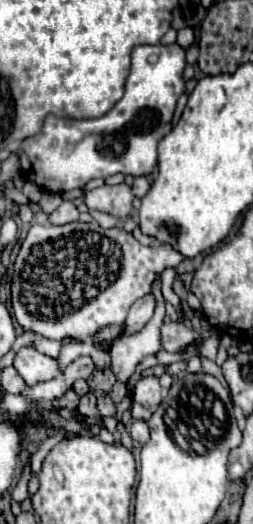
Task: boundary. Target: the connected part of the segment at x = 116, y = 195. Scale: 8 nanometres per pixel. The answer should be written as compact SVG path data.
M115 184L115 186L99 186L85 194L85 204L89 210L101 210L113 214L117 218L125 218L133 210L133 192L131 186Z

